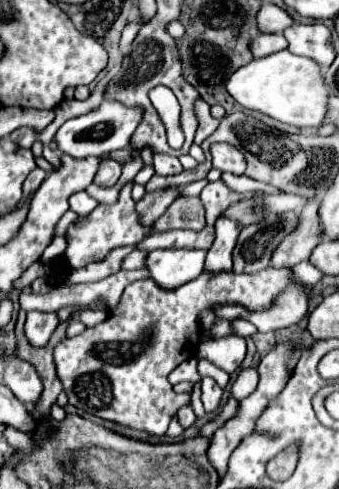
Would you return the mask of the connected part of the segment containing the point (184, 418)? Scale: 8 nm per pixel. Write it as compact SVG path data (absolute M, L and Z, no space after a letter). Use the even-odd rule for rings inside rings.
M183 405L181 407L181 411L177 411L177 417L179 417L179 423L183 425L183 429L187 429L189 425L193 425L193 421L195 421L195 411L193 411L193 407L191 405Z

